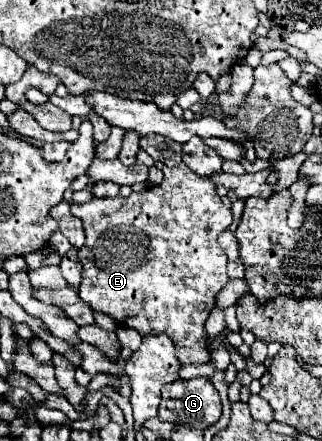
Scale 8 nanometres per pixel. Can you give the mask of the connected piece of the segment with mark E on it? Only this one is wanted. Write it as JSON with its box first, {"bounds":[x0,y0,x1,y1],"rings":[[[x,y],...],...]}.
{"bounds":[71,165,231,365],"rings":[[[187,165],[163,167],[163,183],[147,187],[143,193],[129,197],[93,197],[89,203],[73,203],[71,213],[81,219],[85,231],[85,245],[77,257],[83,265],[83,279],[79,297],[95,311],[113,317],[119,325],[131,327],[145,335],[167,335],[177,351],[175,357],[181,365],[209,363],[209,345],[205,321],[215,307],[215,295],[229,281],[227,255],[217,243],[221,231],[231,225],[231,209],[223,205],[215,191],[215,183],[199,177]]]}

